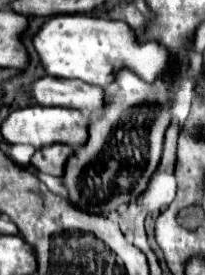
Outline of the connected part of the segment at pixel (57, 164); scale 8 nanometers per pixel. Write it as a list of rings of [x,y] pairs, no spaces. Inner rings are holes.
[[[53,144],[53,146],[37,150],[35,156],[31,158],[31,164],[37,166],[41,172],[47,172],[47,174],[53,174],[53,176],[63,176],[65,164],[67,164],[71,154],[73,154],[71,146]]]

